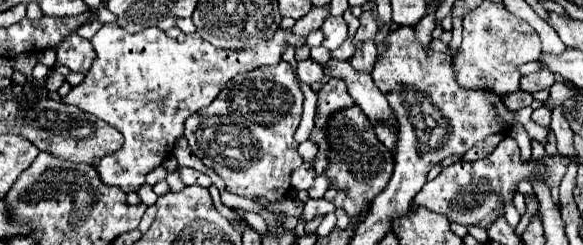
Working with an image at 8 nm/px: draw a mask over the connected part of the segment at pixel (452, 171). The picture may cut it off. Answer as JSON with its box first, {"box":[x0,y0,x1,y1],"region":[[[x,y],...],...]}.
{"box":[413,137,541,229],"region":[[[505,137],[489,157],[443,167],[437,179],[423,185],[413,203],[441,213],[449,221],[457,221],[461,225],[479,225],[487,229],[497,219],[497,215],[503,213],[503,203],[513,199],[517,183],[521,179],[537,175],[539,169],[541,165],[535,165],[531,161],[523,163],[517,143],[511,137]]]}

